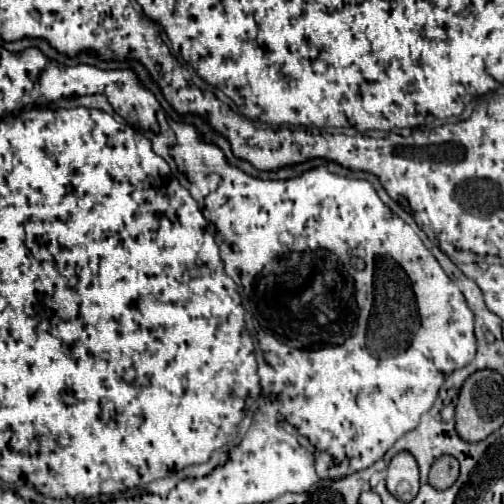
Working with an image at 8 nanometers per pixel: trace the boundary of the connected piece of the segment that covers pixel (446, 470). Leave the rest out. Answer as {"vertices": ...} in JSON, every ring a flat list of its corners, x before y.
{"vertices":[[451,455,439,457,429,471,429,485,435,489,449,489,459,477,459,461]]}

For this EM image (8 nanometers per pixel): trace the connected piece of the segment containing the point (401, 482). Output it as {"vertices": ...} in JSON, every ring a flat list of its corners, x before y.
{"vertices":[[407,451,397,453,387,467,387,489,399,501,413,501,419,491,419,469]]}

